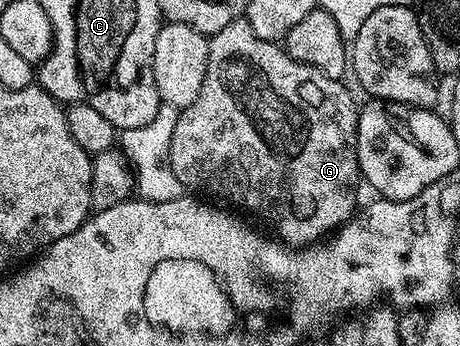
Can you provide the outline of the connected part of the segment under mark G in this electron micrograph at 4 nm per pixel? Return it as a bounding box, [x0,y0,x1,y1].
[169,19,359,246]

